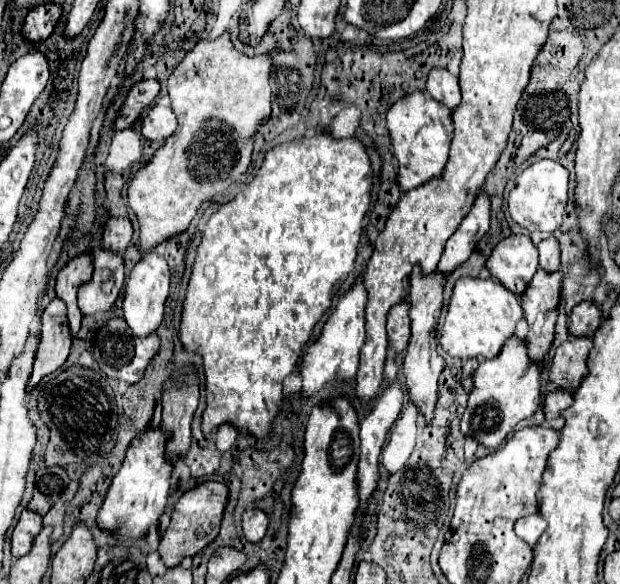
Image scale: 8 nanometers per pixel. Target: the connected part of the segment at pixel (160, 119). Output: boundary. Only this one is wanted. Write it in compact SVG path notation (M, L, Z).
M153 106L141 122L141 134L151 142L163 142L175 132L177 118L167 106Z

